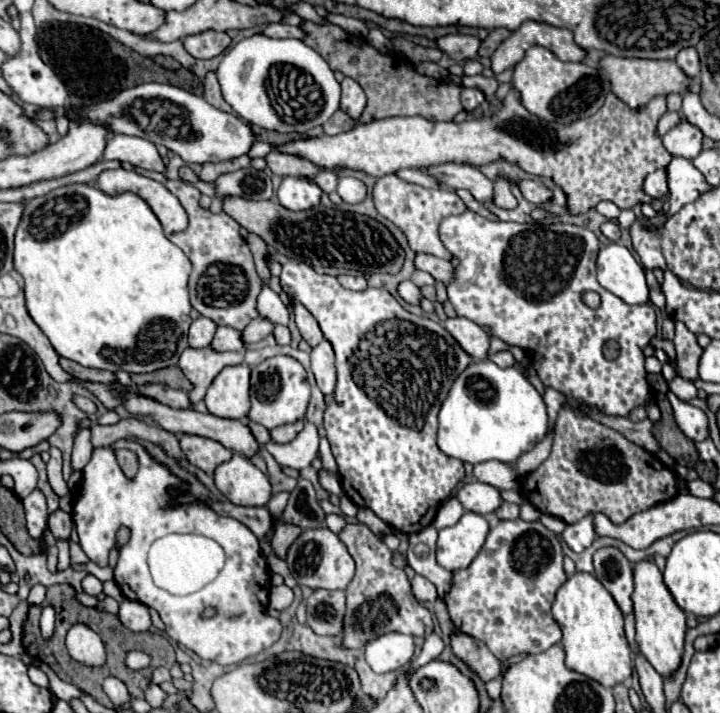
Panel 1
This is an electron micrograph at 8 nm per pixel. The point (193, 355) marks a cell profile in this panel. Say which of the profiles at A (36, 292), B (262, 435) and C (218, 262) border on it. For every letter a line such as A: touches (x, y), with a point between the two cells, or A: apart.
A: touches (181, 354)
B: apart
C: apart

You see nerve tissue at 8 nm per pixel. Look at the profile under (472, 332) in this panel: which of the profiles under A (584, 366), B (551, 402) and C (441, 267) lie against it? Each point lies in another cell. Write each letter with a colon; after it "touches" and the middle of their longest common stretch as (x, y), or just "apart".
A: touches (476, 324)
B: apart
C: apart

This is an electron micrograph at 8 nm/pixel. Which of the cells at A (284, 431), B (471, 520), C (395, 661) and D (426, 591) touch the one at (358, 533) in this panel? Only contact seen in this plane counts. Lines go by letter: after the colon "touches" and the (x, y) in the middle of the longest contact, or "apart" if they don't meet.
A: apart
B: apart
C: touches (390, 632)
D: touches (415, 596)

